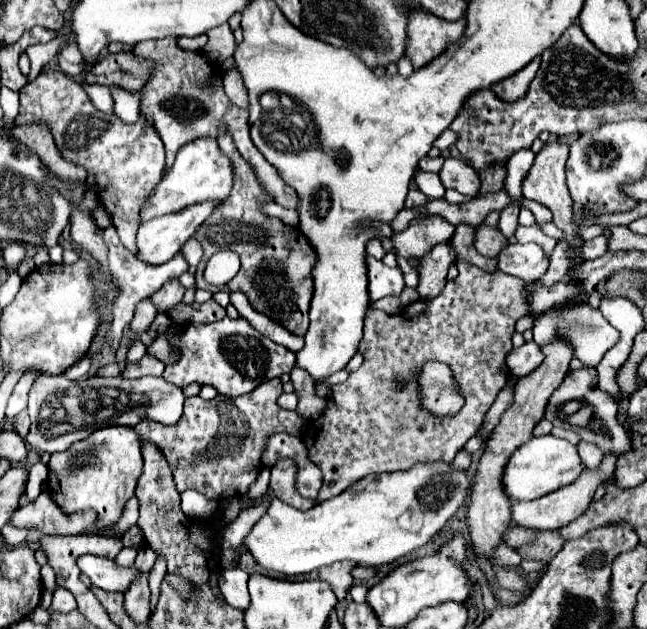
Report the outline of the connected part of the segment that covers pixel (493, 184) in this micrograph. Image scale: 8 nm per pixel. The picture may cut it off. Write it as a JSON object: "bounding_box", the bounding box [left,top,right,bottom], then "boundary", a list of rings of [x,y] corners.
{"bounding_box":[481,164,507,194],"boundary":[[[497,164],[497,168],[485,168],[485,172],[481,172],[481,194],[501,190],[505,174],[507,170],[503,164]]]}

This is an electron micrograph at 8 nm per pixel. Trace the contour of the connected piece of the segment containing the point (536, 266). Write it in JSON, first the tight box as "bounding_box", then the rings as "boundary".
{"bounding_box":[497,244,549,282],"boundary":[[[513,244],[507,246],[499,258],[497,268],[505,274],[517,276],[525,282],[539,280],[549,266],[549,256],[537,244]]]}

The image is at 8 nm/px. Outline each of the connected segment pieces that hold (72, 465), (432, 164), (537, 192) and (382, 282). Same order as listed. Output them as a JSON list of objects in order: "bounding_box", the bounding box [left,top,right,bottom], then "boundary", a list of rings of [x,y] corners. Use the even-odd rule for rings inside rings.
[{"bounding_box":[47,426,143,532],"boundary":[[[129,426],[101,428],[89,438],[73,444],[73,448],[51,454],[47,468],[47,492],[53,502],[57,502],[65,514],[83,510],[97,512],[97,526],[93,532],[107,532],[117,524],[127,500],[135,494],[135,486],[143,468],[139,436]]]},{"bounding_box":[419,156,445,172],"boundary":[[[425,156],[425,158],[419,160],[419,168],[425,170],[425,172],[439,172],[441,166],[443,166],[443,162],[445,162],[443,156],[437,156],[437,158],[429,158],[429,156]]]},{"bounding_box":[523,140,581,246],"boundary":[[[563,140],[545,142],[543,148],[535,154],[535,162],[533,162],[527,178],[523,180],[523,196],[547,206],[553,212],[555,226],[559,226],[567,234],[567,242],[571,246],[581,246],[581,240],[575,238],[577,226],[575,226],[575,216],[573,216],[573,210],[571,210],[573,200],[571,200],[571,196],[567,192],[567,184],[565,184],[565,162],[567,162],[567,156],[569,156],[569,144],[567,142],[563,142]]]},{"bounding_box":[367,258,405,302],"boundary":[[[367,258],[367,268],[369,268],[369,298],[371,302],[383,298],[383,296],[399,296],[401,290],[405,288],[403,272],[399,266],[389,268],[381,260]]]}]

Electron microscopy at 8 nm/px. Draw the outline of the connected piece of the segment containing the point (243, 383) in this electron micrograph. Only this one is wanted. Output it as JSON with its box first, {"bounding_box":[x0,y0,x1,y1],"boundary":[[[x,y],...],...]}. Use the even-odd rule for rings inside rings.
{"bounding_box":[163,316,295,396],"boundary":[[[225,316],[223,320],[209,324],[187,324],[181,332],[169,336],[171,346],[181,350],[181,360],[173,366],[165,368],[163,378],[179,388],[197,382],[201,386],[209,384],[217,388],[219,394],[225,396],[243,396],[257,388],[261,382],[289,374],[295,366],[295,354],[281,344],[275,344],[271,338],[261,336],[247,320],[237,318],[231,320]]]}

